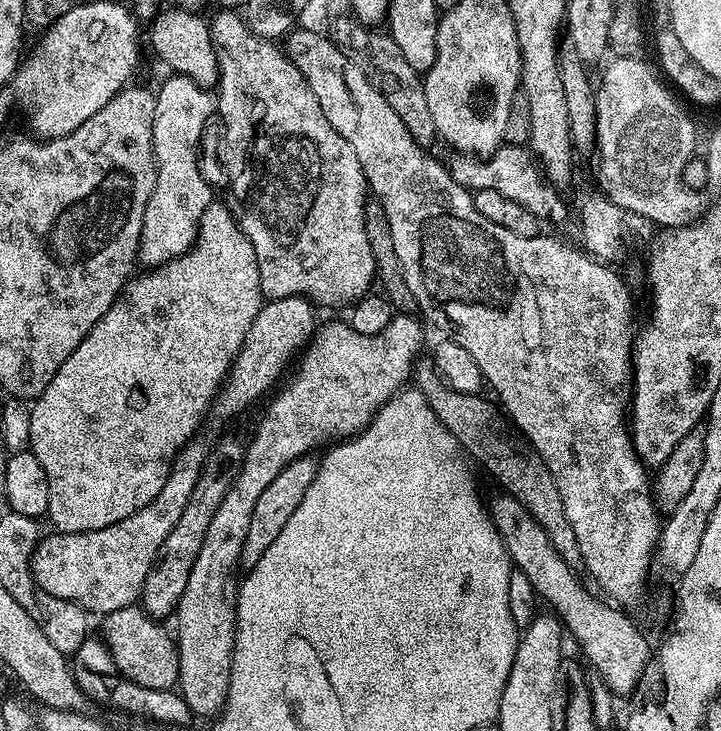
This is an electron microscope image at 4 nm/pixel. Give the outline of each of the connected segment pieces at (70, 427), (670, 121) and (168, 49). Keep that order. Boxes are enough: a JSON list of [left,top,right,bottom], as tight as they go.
[[28,202,262,532],[594,56,702,229],[146,6,220,89]]

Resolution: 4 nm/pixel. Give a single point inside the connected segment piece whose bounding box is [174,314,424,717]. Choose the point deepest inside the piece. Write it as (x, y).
(346, 377)

